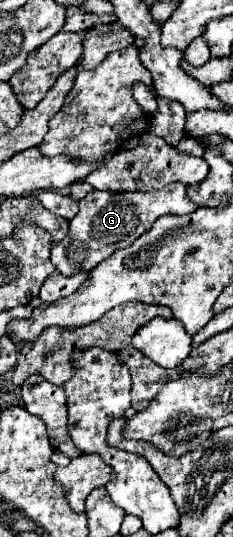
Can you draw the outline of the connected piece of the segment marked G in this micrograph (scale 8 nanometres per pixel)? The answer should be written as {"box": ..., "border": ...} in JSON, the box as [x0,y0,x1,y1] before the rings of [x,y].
{"box":[52,183,198,275],"border":[[[172,183],[156,193],[108,193],[92,191],[78,201],[80,211],[70,221],[66,237],[52,247],[52,263],[64,275],[90,271],[114,251],[132,245],[142,233],[146,233],[160,215],[166,213],[192,213],[198,207],[186,195],[184,183]]]}

